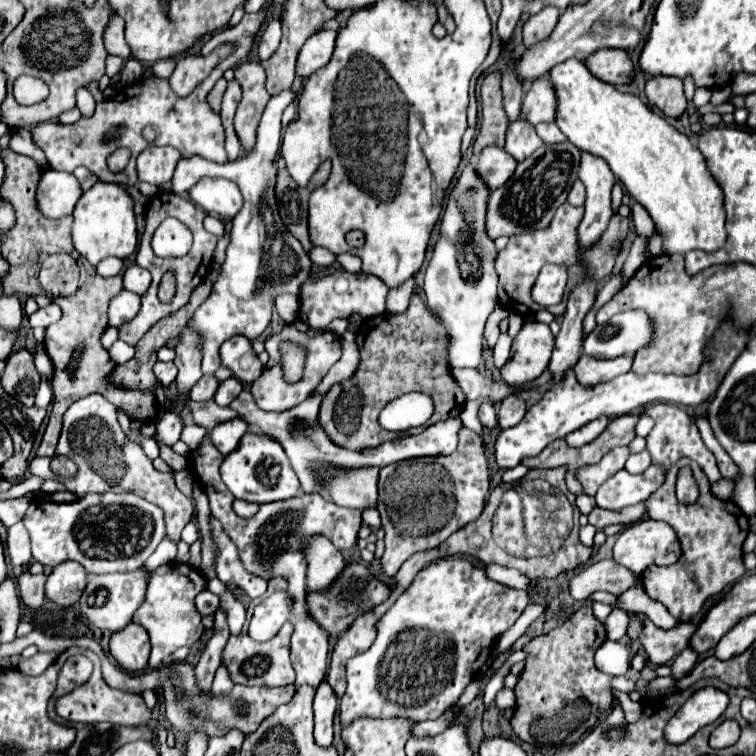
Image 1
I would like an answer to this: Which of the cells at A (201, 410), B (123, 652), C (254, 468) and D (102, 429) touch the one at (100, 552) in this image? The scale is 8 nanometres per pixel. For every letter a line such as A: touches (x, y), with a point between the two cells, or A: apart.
A: apart
B: apart
C: apart
D: touches (105, 492)

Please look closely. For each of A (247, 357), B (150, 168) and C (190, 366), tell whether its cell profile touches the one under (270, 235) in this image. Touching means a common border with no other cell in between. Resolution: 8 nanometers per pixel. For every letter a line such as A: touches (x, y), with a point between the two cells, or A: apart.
A: touches (227, 339)
B: touches (175, 168)
C: touches (199, 347)

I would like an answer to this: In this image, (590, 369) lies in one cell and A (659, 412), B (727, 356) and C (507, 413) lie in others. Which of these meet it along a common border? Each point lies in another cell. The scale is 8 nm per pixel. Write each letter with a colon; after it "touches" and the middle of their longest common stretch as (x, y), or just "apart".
A: apart
B: touches (597, 383)
C: apart

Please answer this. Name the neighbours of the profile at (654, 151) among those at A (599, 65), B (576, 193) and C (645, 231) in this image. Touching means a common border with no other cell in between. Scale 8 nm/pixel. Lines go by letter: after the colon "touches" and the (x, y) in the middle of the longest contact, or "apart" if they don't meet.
A: touches (595, 75)
B: apart
C: touches (648, 214)

